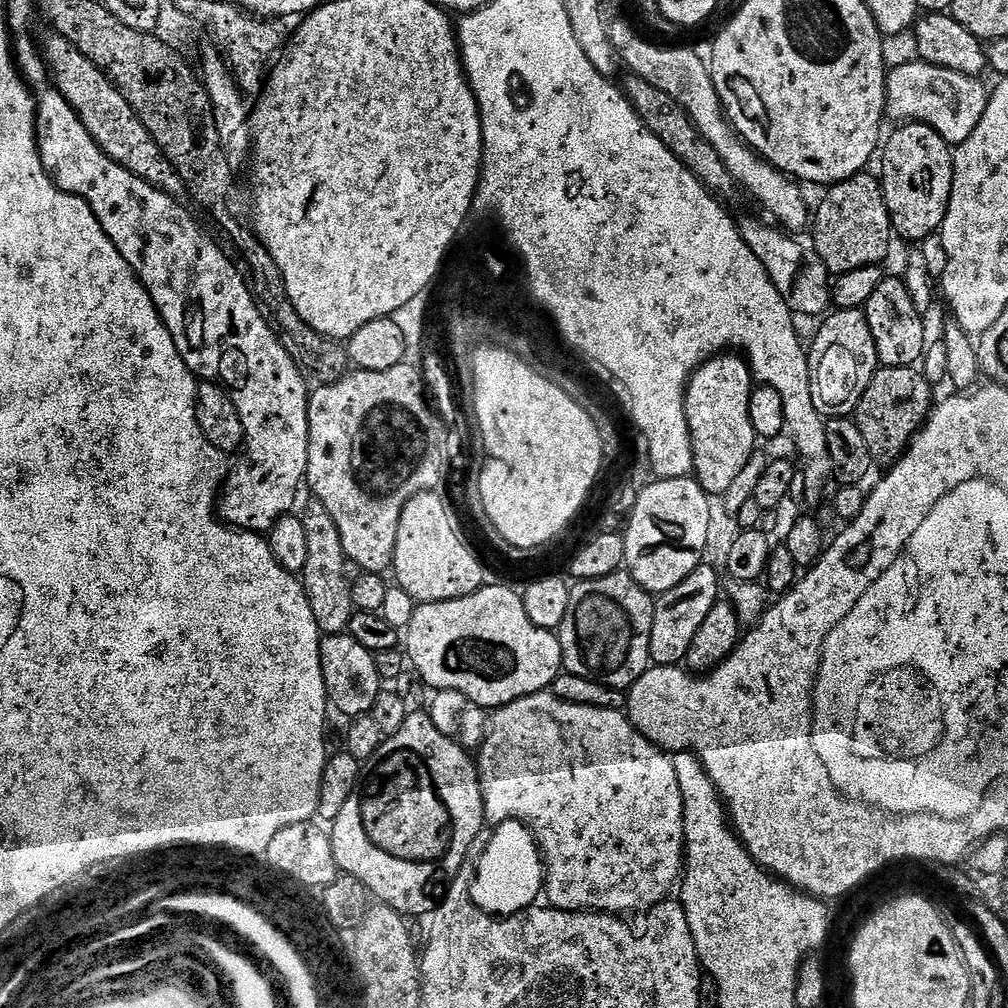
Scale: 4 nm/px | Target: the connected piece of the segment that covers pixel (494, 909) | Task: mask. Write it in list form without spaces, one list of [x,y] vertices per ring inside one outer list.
[[[507,820],[494,828],[490,846],[476,865],[470,885],[472,903],[493,918],[515,916],[533,907],[543,893],[543,857],[535,844],[535,836],[517,820]]]

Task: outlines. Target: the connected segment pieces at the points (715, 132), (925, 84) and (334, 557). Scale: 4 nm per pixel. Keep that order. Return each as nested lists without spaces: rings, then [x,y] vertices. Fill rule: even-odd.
[[[640,34],[616,36],[616,40],[620,40],[620,48],[624,48],[623,56],[628,56],[623,67],[633,76],[644,72],[640,79],[650,82],[650,86],[662,90],[681,104],[702,138],[706,138],[706,142],[710,142],[710,146],[714,146],[718,152],[718,158],[722,158],[729,177],[735,183],[737,180],[773,216],[771,219],[781,229],[800,234],[796,232],[803,228],[805,231],[809,227],[810,208],[808,212],[808,204],[800,193],[801,185],[760,156],[736,131],[716,93],[705,57],[703,60],[698,53],[691,52],[688,48],[663,48],[660,44],[651,44],[650,41],[643,40],[643,35]]]
[[[923,62],[916,64],[900,64],[887,73],[888,103],[886,112],[896,122],[919,122],[928,124],[935,132],[939,132],[949,145],[959,146],[974,134],[974,126],[982,122],[982,114],[986,114],[988,97],[990,95],[989,85],[984,85],[983,79],[967,76],[958,70],[946,69],[942,66],[932,65]]]
[[[309,499],[308,509],[302,512],[306,530],[306,562],[302,571],[304,593],[310,602],[310,610],[314,614],[314,622],[319,626],[324,636],[338,636],[349,631],[348,623],[352,620],[354,607],[352,604],[352,586],[350,575],[344,569],[346,565],[346,545],[342,542],[342,534],[332,520],[331,514],[324,509],[319,500]]]

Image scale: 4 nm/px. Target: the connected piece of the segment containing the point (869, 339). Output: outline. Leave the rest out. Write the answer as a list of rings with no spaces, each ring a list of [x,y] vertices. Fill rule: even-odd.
[[[842,308],[825,315],[822,323],[808,352],[810,398],[820,416],[848,418],[862,402],[862,394],[866,394],[866,386],[870,386],[878,367],[868,313],[864,308]]]

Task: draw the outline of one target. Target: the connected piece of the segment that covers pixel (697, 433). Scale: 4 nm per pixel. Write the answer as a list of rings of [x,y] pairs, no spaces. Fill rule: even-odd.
[[[721,354],[707,360],[684,389],[684,413],[692,439],[694,477],[709,497],[723,497],[757,451],[758,437],[750,422],[753,387],[754,377],[747,361],[736,354]]]

